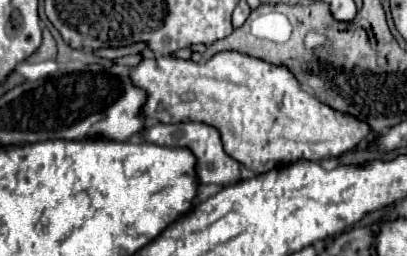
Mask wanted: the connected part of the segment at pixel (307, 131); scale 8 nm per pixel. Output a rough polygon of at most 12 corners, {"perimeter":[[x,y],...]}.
{"perimeter":[[238,51],[132,71],[160,123],[200,121],[254,173],[376,137]]}

